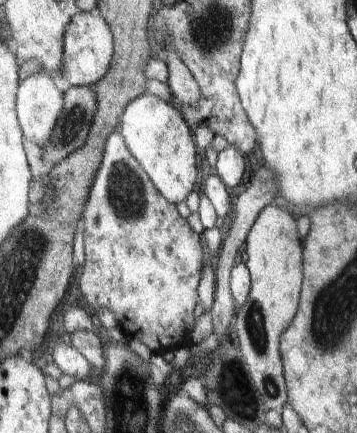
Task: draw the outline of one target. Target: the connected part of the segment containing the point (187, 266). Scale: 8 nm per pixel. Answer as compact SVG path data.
M117 132L111 133L107 137L105 149L103 150L103 159L101 160L99 171L93 179L93 185L89 190L89 197L87 197L87 203L83 207L83 215L80 224L80 230L83 232L84 239L84 252L85 252L85 264L81 269L81 277L79 277L79 288L76 291L75 298L80 301L93 315L94 312L99 313L101 309L107 309L113 313L113 317L117 319L117 325L119 325L129 339L139 339L151 353L162 354L166 351L174 350L178 347L192 347L192 333L194 323L196 322L193 316L193 309L197 307L198 301L198 285L199 279L201 279L201 271L203 271L203 261L205 261L205 255L203 255L203 247L201 247L202 234L197 234L194 231L185 218L183 218L175 204L169 203L168 199L165 199L155 189L155 185L140 163L131 155L129 149L123 141L123 136Z

